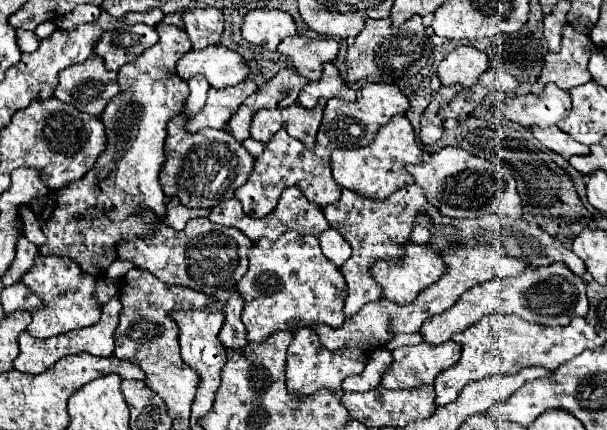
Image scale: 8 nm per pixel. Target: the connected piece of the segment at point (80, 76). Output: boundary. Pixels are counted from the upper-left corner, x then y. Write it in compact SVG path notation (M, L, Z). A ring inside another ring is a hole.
M95 54L83 64L59 72L59 86L55 88L55 98L91 116L101 116L109 100L117 94L117 72L103 68L103 60Z

